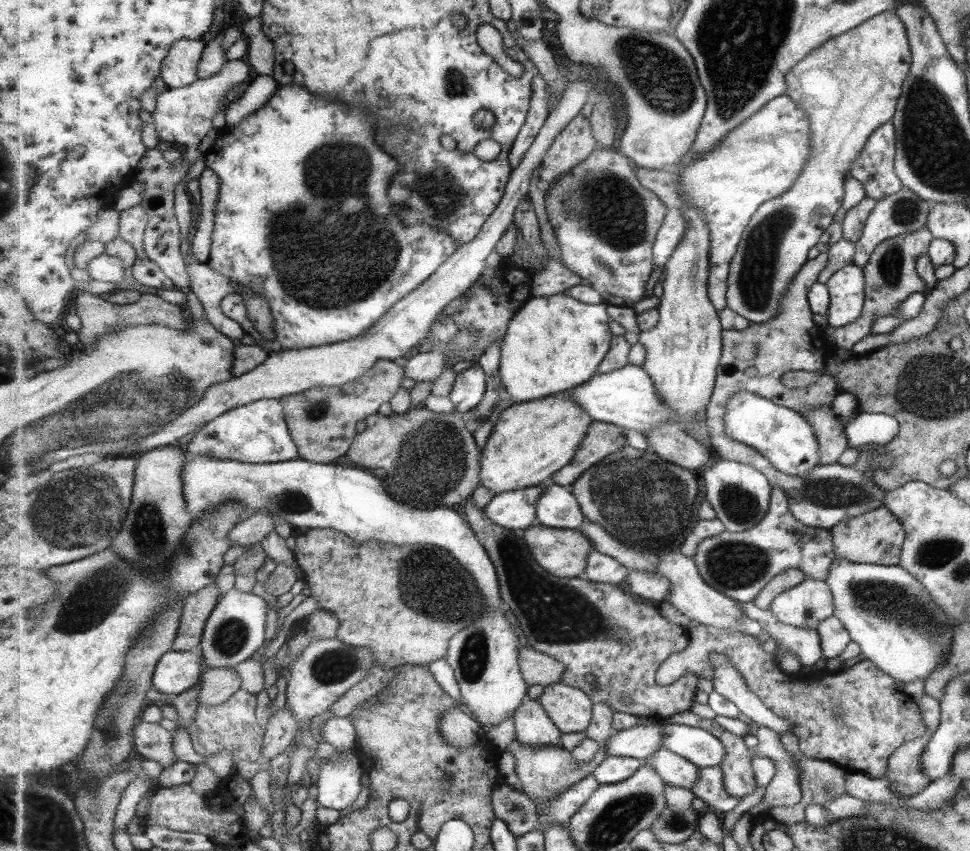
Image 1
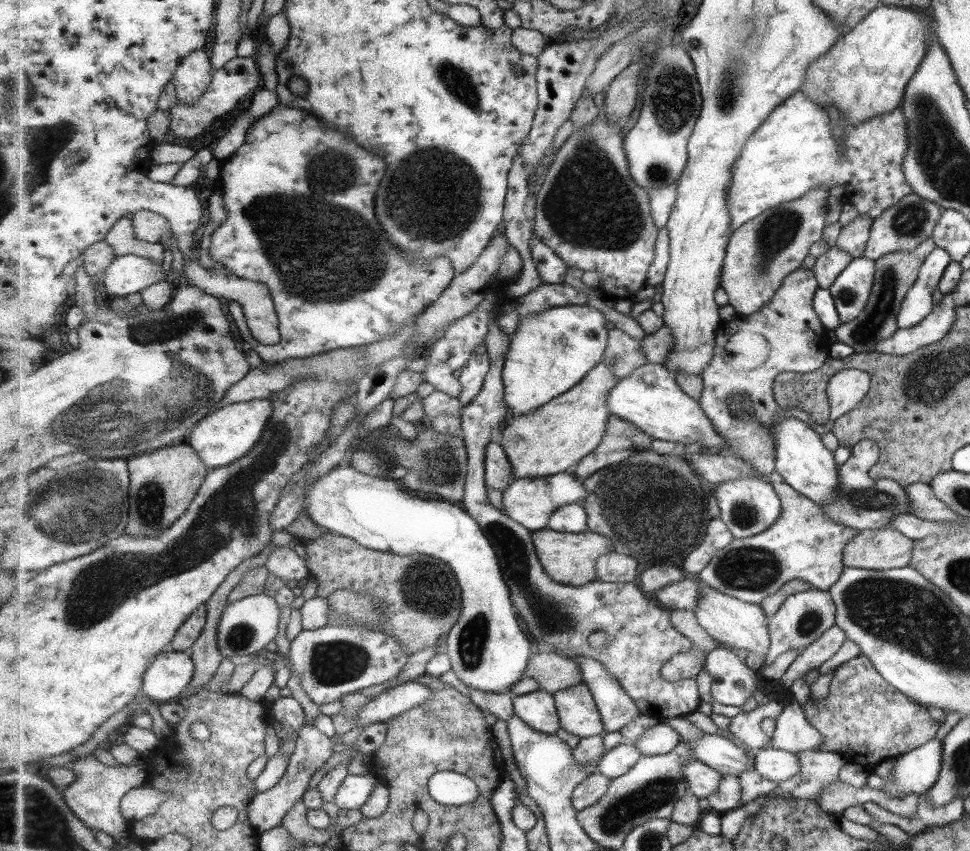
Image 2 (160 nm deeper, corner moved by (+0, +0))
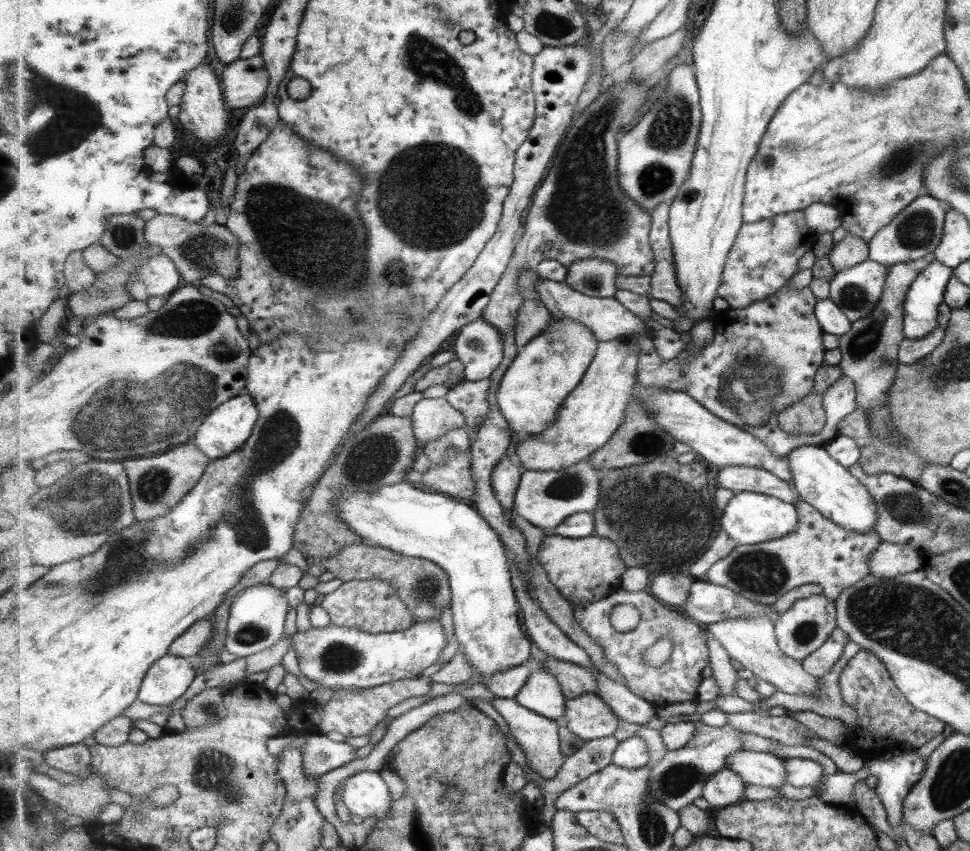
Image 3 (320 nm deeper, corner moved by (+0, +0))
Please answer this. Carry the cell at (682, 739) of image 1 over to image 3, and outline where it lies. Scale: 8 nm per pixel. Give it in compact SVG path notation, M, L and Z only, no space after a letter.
M741 751L729 754L727 769L737 772L747 785L779 789L787 781L782 758L773 753Z

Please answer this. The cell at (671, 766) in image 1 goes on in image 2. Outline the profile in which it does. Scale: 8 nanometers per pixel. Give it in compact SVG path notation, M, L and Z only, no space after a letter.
M697 760L685 763L683 774L687 778L687 786L689 786L690 792L699 799L709 799L719 789L724 776L715 768Z

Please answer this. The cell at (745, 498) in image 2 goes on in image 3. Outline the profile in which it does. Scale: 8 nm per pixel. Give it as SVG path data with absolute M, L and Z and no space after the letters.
M738 492L721 514L721 528L740 545L746 546L785 538L794 534L800 523L798 508L794 504L759 492Z

